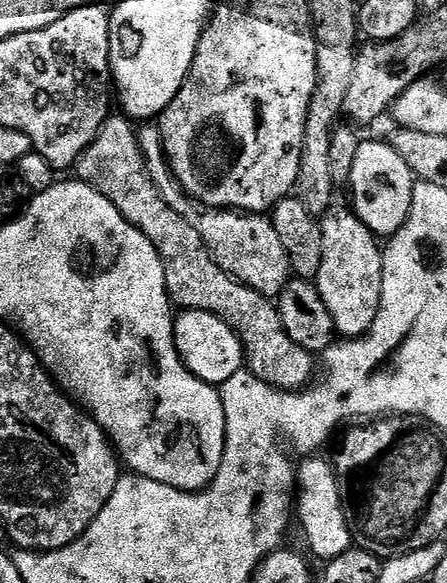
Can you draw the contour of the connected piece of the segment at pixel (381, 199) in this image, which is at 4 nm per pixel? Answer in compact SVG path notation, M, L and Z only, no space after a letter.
M385 139L362 140L360 150L356 150L356 158L352 162L352 174L348 191L352 211L360 222L379 238L389 238L404 226L408 218L408 210L412 206L412 190L416 177L408 162L396 154L396 150Z

